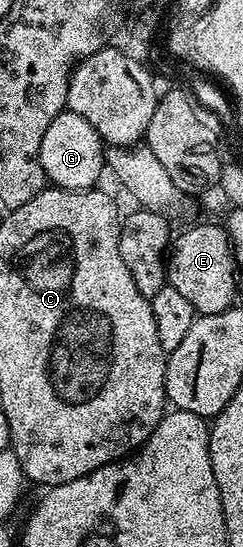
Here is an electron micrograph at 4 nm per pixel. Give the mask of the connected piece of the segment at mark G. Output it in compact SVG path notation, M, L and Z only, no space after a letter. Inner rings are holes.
M65 109L54 120L50 120L50 128L46 128L46 136L42 136L40 163L44 169L45 179L58 190L90 190L97 185L100 173L106 170L106 143L100 133L82 116Z

